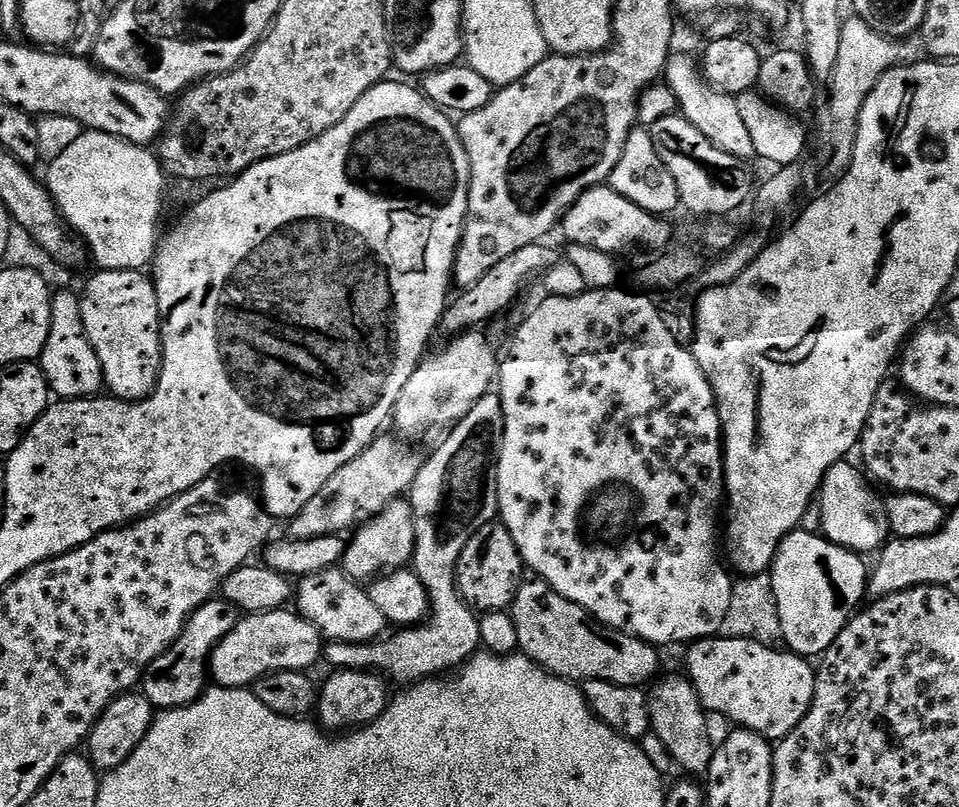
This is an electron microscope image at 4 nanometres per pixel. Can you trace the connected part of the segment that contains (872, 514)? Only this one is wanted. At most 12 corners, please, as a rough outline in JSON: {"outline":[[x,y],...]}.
{"outline":[[838,463],[818,493],[827,540],[875,553],[890,536],[884,500]]}

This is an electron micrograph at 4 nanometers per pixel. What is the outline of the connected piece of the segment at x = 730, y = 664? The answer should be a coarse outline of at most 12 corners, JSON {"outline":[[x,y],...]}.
{"outline":[[721,634],[684,664],[705,712],[779,742],[806,718],[805,657]]}

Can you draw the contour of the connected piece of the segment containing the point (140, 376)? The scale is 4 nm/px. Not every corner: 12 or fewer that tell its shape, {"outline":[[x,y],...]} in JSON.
{"outline":[[96,270],[79,298],[104,388],[146,399],[162,362],[158,294]]}

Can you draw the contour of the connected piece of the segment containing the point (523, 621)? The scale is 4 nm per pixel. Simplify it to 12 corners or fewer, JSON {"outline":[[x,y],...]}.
{"outline":[[528,578],[519,651],[553,676],[644,688],[657,645]]}

